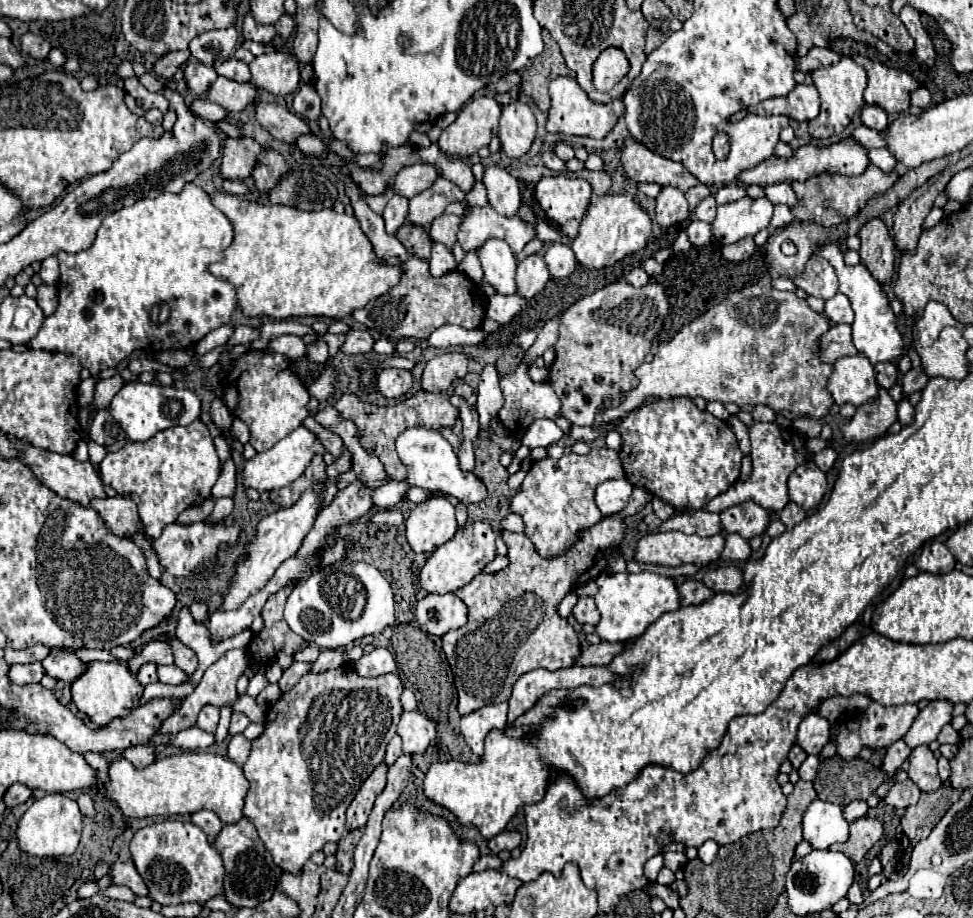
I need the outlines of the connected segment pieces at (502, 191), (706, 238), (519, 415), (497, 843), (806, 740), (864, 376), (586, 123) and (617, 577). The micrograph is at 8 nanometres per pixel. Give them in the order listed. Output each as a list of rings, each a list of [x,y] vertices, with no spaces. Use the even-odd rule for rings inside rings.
[[[488,165],[482,175],[482,183],[488,189],[488,203],[502,215],[516,215],[520,205],[520,181],[506,169]]]
[[[692,219],[692,221],[688,223],[686,235],[688,235],[688,239],[690,239],[692,245],[708,245],[708,243],[716,241],[714,235],[712,235],[710,225],[704,223],[704,221],[698,221],[698,219]]]
[[[520,363],[518,369],[510,375],[502,377],[502,395],[504,395],[504,405],[498,413],[498,421],[504,425],[510,437],[522,437],[532,421],[536,419],[558,419],[562,413],[562,403],[558,403],[558,397],[554,395],[552,387],[548,383],[534,383],[528,375],[526,363]]]
[[[502,831],[500,835],[488,841],[488,849],[492,851],[492,855],[498,855],[500,851],[512,851],[518,845],[520,845],[520,833],[516,831]]]
[[[810,713],[808,717],[802,719],[798,727],[798,745],[808,753],[808,755],[818,755],[822,747],[830,741],[830,723],[828,719],[820,717],[818,713]]]
[[[858,353],[838,359],[828,379],[828,391],[834,397],[836,405],[852,403],[858,407],[874,399],[878,393],[878,385],[874,377],[874,367],[866,359],[866,355]]]
[[[558,77],[558,79],[554,79],[550,83],[550,97],[552,97],[552,107],[548,111],[548,125],[546,125],[548,133],[564,133],[564,135],[604,139],[606,133],[616,125],[616,121],[626,111],[622,99],[614,99],[614,101],[610,101],[606,105],[592,101],[582,91],[578,81],[572,79],[572,77]]]
[[[642,571],[642,573],[602,573],[596,577],[598,593],[594,595],[594,603],[600,611],[598,625],[582,625],[584,633],[598,633],[602,641],[624,643],[640,637],[648,625],[658,621],[664,613],[676,611],[680,607],[680,597],[672,579],[662,577],[658,573]]]

